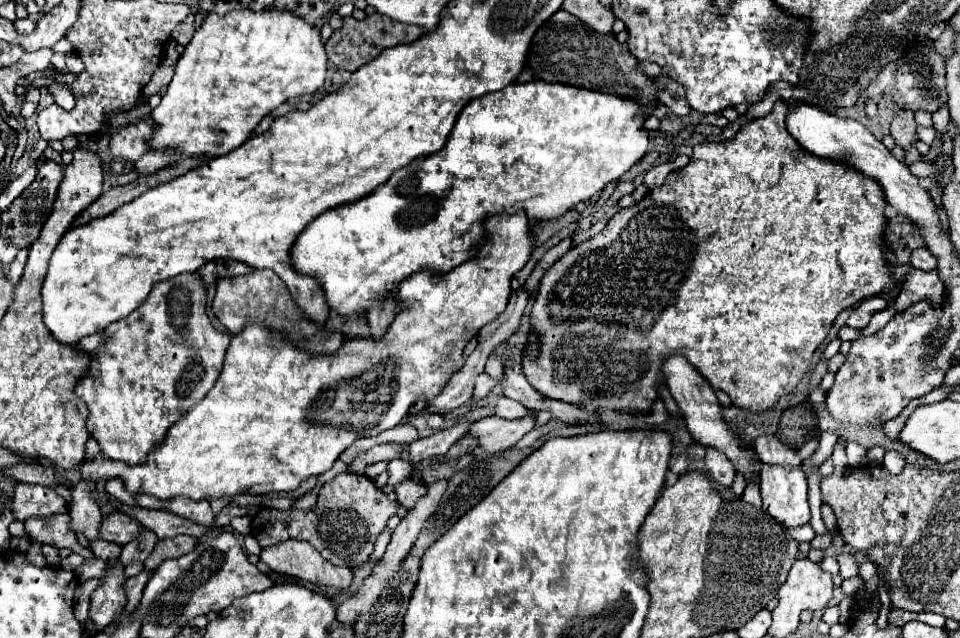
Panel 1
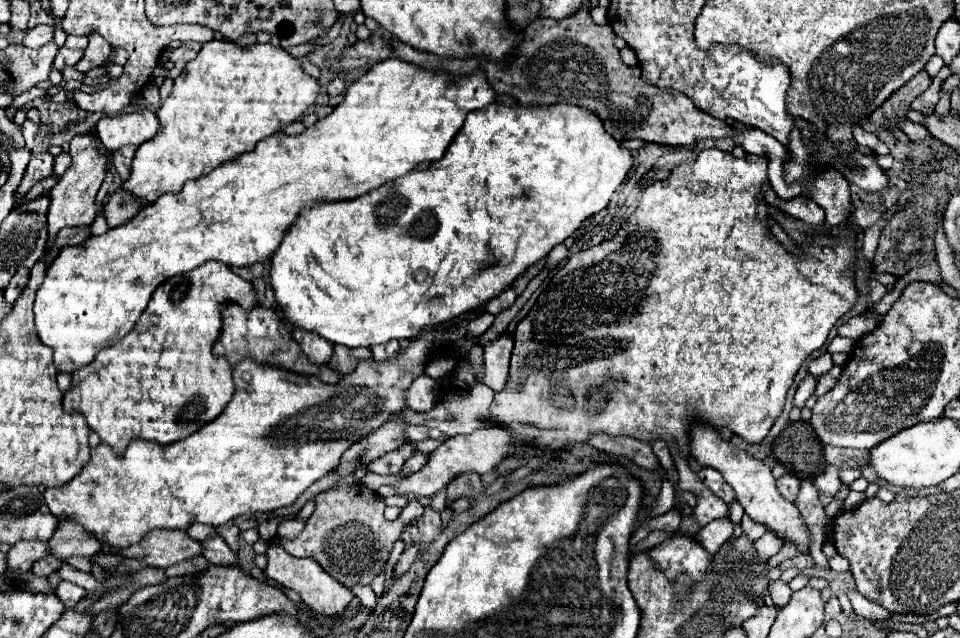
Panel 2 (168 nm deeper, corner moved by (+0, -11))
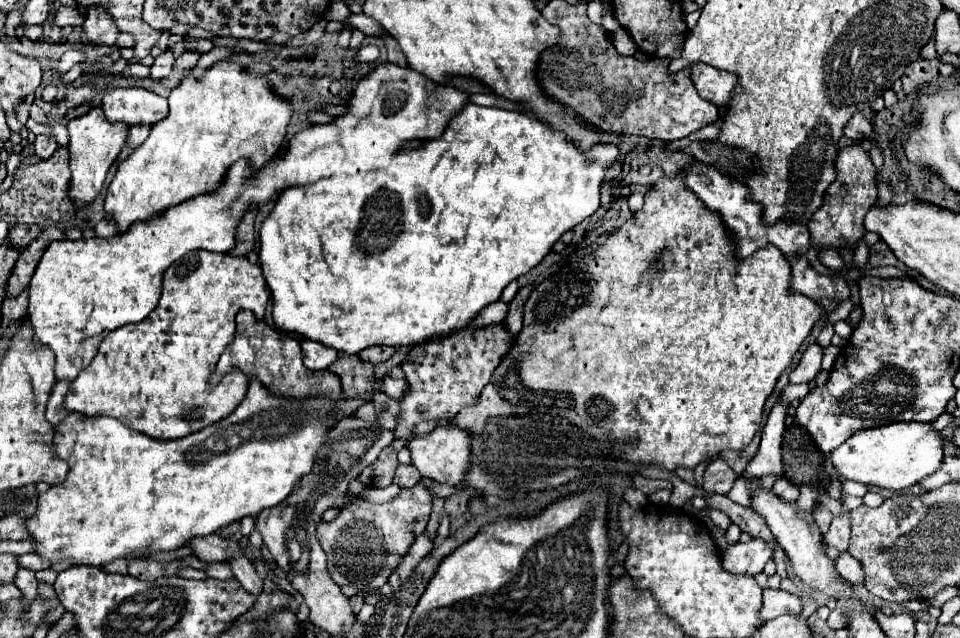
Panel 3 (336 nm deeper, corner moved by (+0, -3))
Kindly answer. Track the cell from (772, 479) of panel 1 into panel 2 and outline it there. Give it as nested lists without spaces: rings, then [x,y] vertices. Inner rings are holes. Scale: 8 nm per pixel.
[[[766,530],[766,534],[760,540],[756,540],[756,552],[760,558],[774,556],[782,546],[784,546],[784,540],[780,536],[774,536],[774,532],[770,530]]]

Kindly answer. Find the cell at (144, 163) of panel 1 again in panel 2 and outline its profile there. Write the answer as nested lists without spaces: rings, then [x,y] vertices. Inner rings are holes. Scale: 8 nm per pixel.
[[[116,190],[108,204],[106,204],[106,220],[108,220],[108,226],[114,228],[114,226],[120,226],[124,222],[128,222],[130,218],[134,218],[136,212],[140,212],[144,206],[144,202],[138,200],[132,192],[126,192],[126,190]]]

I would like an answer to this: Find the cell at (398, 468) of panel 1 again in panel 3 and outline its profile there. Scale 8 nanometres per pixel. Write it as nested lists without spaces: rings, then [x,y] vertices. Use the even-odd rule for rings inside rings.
[[[436,426],[434,432],[426,436],[412,436],[406,448],[410,450],[412,466],[416,466],[424,478],[428,476],[440,484],[452,486],[458,486],[462,482],[470,456],[470,434],[466,430],[458,430],[458,426]]]

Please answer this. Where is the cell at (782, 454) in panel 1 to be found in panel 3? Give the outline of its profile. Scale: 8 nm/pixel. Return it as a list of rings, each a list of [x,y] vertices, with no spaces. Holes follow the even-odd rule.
[[[786,478],[776,480],[772,486],[772,492],[786,502],[796,502],[796,498],[798,498],[798,488],[794,488],[794,484],[790,484],[790,480],[786,480]]]

